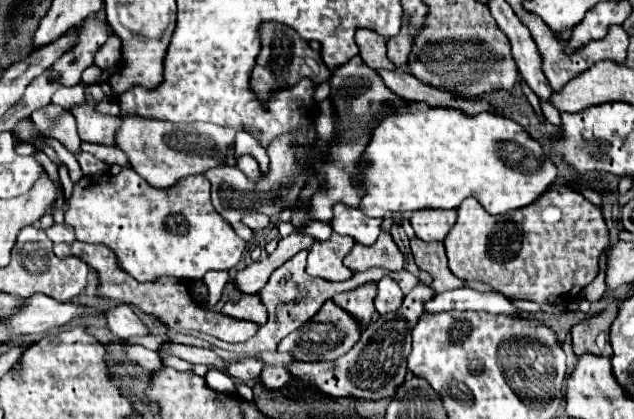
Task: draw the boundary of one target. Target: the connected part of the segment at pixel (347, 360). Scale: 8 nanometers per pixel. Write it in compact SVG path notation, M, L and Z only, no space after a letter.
M418 283L406 297L404 305L396 313L388 313L372 321L362 333L360 341L342 357L334 361L316 361L316 363L292 363L290 373L312 381L320 391L332 397L356 397L356 399L384 399L396 393L396 387L402 385L406 375L406 359L412 343L412 329L424 311L424 305L434 297L434 289L426 283Z

